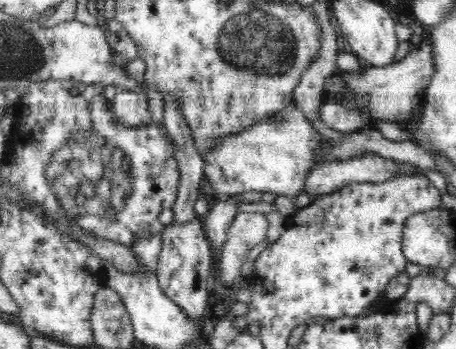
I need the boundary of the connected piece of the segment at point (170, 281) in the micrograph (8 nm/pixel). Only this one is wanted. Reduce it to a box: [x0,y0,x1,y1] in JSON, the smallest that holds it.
[157,218,211,319]

